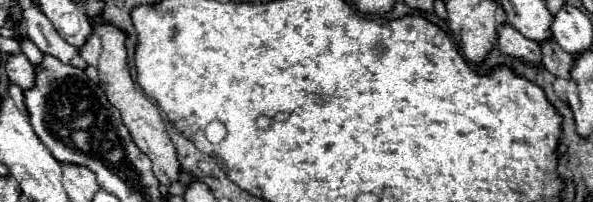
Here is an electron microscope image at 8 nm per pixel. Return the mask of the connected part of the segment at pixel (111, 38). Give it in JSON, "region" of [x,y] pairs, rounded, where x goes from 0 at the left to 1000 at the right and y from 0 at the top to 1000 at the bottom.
{"region":[[[165,119],[165,139],[159,139],[159,158],[172,198],[172,277],[169,277],[169,317],[165,317],[172,446],[179,455],[185,515],[202,545],[206,594],[216,624],[229,723],[256,792],[256,842],[260,842],[263,881],[270,891],[270,911],[287,921],[287,911],[300,901],[304,802],[297,782],[297,723],[290,713],[290,693],[287,693],[287,673],[280,653],[280,624],[273,604],[273,574],[270,574],[266,535],[239,455],[229,455],[229,426],[226,426],[223,386],[219,386],[216,307],[212,307],[212,228],[209,228],[212,178],[209,178],[209,158],[192,139],[189,119]]]}

